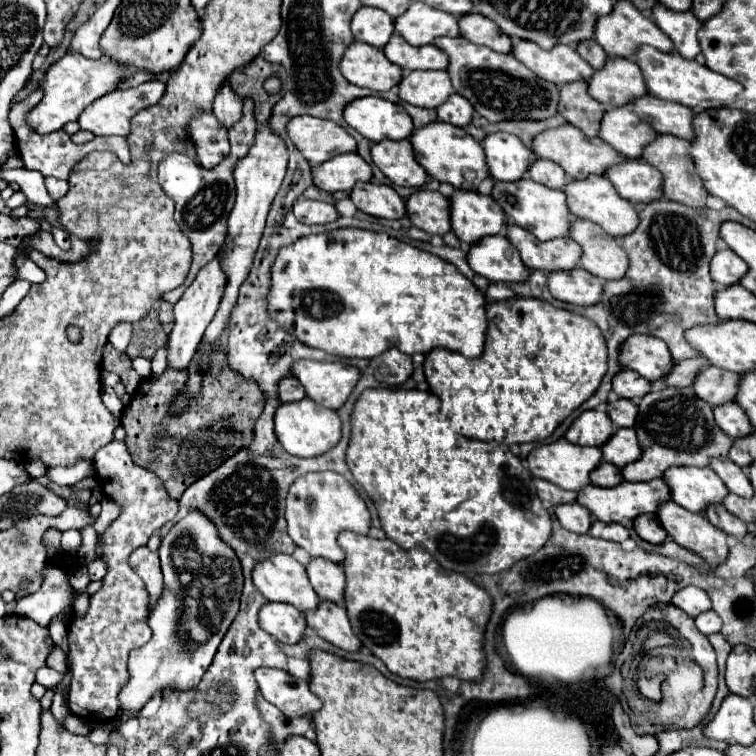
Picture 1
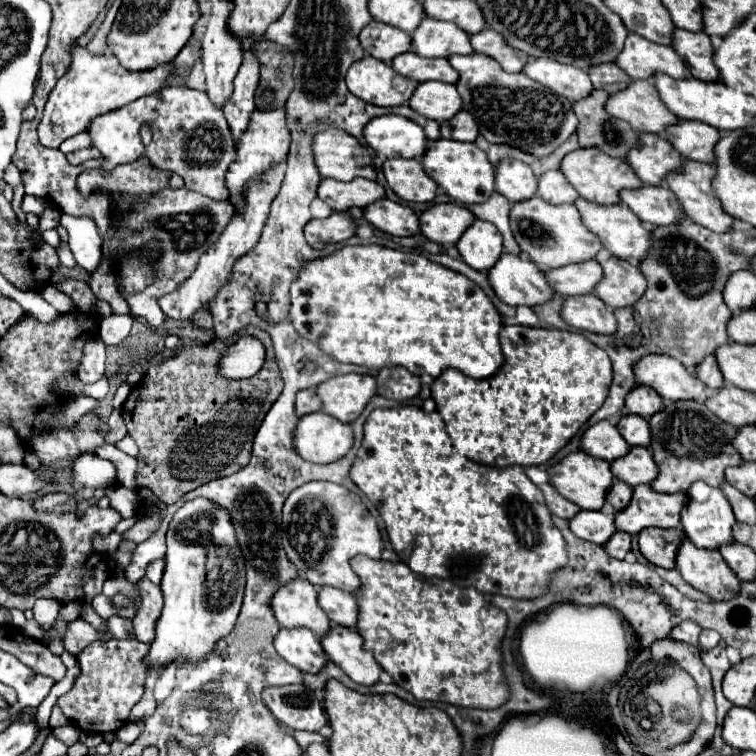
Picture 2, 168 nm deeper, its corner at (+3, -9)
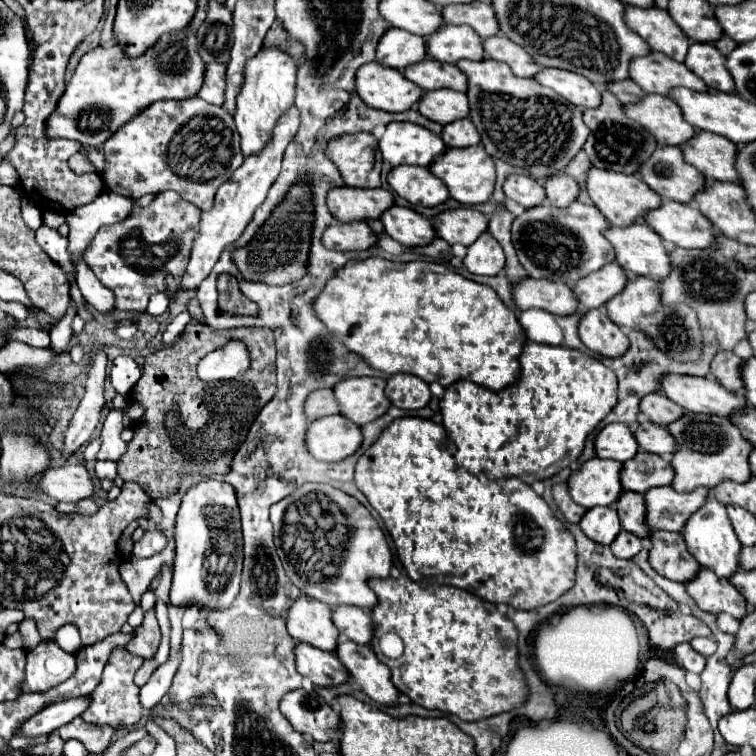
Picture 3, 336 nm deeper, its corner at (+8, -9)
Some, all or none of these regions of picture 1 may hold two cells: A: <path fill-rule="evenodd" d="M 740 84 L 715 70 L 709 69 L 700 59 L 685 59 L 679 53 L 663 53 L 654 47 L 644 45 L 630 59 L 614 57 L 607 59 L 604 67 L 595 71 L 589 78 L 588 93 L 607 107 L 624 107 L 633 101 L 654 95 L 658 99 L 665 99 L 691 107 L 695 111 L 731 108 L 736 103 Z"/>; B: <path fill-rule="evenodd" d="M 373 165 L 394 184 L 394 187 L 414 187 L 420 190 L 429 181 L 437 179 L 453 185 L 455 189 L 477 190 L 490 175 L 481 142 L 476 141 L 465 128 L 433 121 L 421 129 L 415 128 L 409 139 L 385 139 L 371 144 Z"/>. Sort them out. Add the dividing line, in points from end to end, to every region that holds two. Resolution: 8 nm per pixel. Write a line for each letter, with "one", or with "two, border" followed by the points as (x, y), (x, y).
A: two, border (630, 58), (639, 67), (649, 93)
B: two, border (408, 140), (411, 142), (415, 160), (429, 177)

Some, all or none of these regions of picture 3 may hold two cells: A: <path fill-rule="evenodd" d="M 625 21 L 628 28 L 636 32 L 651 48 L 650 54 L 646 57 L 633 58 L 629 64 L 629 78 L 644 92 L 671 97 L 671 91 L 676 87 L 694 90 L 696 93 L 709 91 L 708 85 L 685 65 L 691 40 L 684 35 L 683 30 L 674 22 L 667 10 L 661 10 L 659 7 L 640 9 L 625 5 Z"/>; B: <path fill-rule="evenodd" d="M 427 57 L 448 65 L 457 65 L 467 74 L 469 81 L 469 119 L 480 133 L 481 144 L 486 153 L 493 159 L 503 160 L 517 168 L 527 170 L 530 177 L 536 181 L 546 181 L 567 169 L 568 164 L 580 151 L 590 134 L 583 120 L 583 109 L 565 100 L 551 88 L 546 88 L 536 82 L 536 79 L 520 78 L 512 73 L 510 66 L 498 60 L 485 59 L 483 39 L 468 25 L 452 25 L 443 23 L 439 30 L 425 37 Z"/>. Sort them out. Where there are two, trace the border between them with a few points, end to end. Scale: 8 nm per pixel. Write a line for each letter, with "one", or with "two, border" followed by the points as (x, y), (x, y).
A: two, border (651, 51), (665, 53), (684, 63)
B: two, border (484, 59), (473, 60), (464, 58), (457, 64)

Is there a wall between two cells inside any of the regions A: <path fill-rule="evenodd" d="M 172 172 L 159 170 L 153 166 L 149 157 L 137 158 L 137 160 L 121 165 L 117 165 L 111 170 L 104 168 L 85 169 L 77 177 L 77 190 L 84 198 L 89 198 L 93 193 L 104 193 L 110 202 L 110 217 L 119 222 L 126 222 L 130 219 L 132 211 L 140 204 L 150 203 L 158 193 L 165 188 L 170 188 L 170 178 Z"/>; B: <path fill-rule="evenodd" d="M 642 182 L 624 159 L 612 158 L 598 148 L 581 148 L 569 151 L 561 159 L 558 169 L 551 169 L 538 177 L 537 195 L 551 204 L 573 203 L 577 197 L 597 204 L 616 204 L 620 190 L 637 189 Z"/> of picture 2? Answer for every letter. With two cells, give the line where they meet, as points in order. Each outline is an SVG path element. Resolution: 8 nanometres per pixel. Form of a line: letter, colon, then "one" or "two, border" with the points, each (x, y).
A: one
B: two, border (558, 168), (568, 182), (579, 196)

